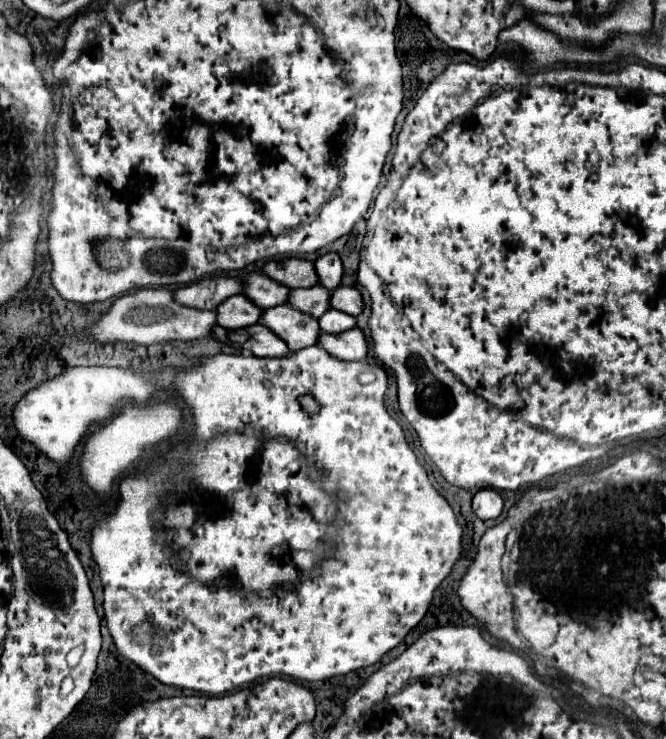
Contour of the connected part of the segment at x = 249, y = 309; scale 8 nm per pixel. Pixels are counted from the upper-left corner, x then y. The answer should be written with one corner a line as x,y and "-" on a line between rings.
244,295
228,297
216,309
216,323
228,331
238,329
238,327
250,327
250,325
258,323
260,317
262,317
262,309
256,307

